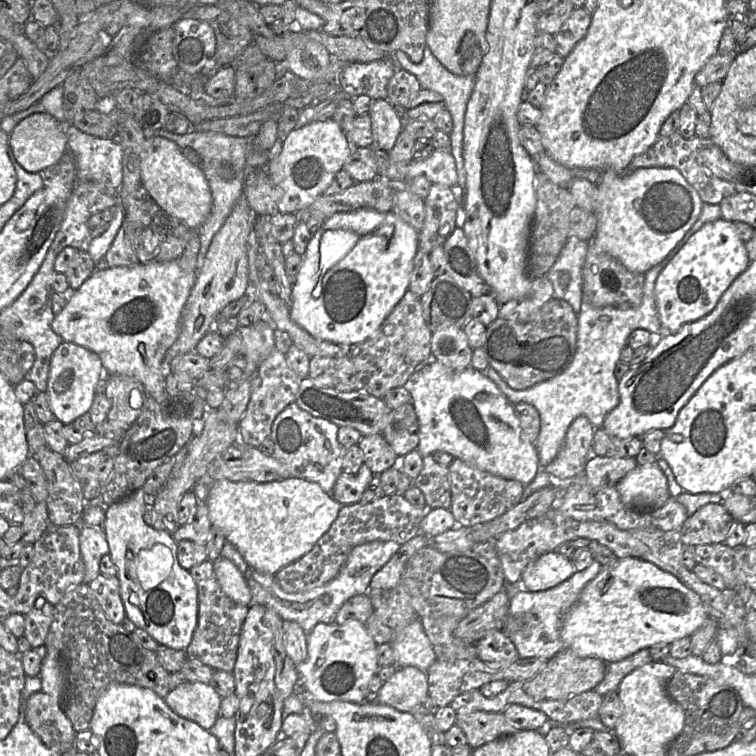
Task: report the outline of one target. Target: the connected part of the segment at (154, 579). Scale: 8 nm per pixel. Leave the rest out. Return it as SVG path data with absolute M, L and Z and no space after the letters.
M154 544L139 553L137 574L145 590L151 589L169 577L174 563L171 550L163 544Z

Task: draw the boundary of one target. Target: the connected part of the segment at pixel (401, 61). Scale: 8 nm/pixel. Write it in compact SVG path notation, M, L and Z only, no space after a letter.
M427 46L423 51L422 60L417 63L413 62L409 58L409 56L401 50L394 52L392 57L396 61L398 68L406 70L407 72L416 76L422 88L437 92L441 94L442 97L444 98L446 109L451 113L453 119L453 129L449 134L451 139L450 152L452 153L455 159L457 175L458 175L458 184L462 188L462 197L464 197L464 205L465 205L466 175L464 171L464 160L462 154L463 129L464 129L467 104L475 84L474 77L456 75L455 73L451 72L433 55L431 50Z

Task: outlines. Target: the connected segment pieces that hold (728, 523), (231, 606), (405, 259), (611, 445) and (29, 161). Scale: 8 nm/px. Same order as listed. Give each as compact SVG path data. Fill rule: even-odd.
M708 503L686 519L681 540L686 546L722 543L738 523L723 503Z
M206 559L190 570L198 589L198 623L191 643L186 648L187 658L199 661L214 670L232 672L237 660L238 646L243 623L250 606L233 601L222 590L213 562Z
M361 208L350 212L337 213L327 218L323 226L313 235L303 257L303 264L292 285L290 317L300 327L315 338L338 345L360 343L371 338L383 324L404 294L409 290L413 269L413 258L419 249L419 231L415 230L392 211L377 212ZM343 231L353 235L353 241L342 257L330 261L326 248L320 250L321 241L325 243L328 232Z
M597 428L594 434L593 451L595 455L606 457L636 457L643 448L641 437L620 439Z
M34 113L20 121L9 134L10 152L26 171L42 172L53 167L68 153L68 139L63 125L48 113Z

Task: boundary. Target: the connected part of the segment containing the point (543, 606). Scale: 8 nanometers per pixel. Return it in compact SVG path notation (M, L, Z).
M594 560L588 568L577 571L553 588L534 592L521 589L512 597L510 615L502 631L513 641L521 658L550 659L564 648L560 636L563 619L577 602L584 587L603 569L604 566Z

